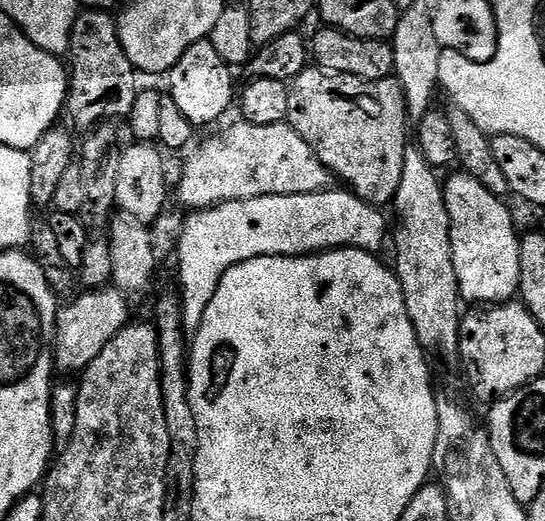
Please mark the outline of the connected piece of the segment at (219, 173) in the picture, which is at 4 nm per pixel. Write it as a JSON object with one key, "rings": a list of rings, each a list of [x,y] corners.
{"rings":[[[239,122],[229,132],[213,138],[204,144],[200,152],[196,152],[184,164],[184,173],[180,176],[180,200],[188,210],[215,208],[218,204],[249,200],[263,196],[306,196],[315,192],[327,192],[333,187],[334,177],[328,168],[314,154],[314,150],[293,130],[291,124],[271,124],[258,126],[247,122]]]}

